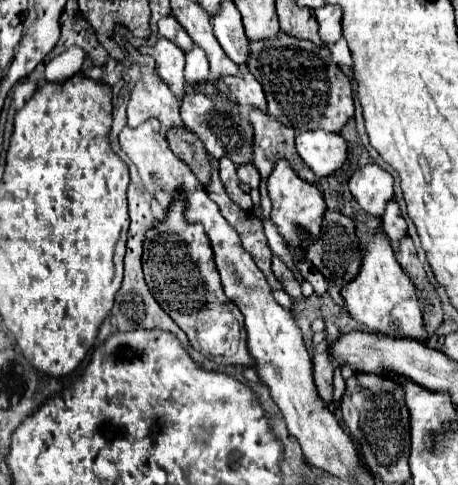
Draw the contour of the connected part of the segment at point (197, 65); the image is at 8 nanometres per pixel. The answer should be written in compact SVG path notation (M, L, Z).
M192 46L192 50L186 52L186 68L184 68L184 76L188 84L196 84L202 80L208 80L208 58L204 58L204 50L200 50L200 46Z

